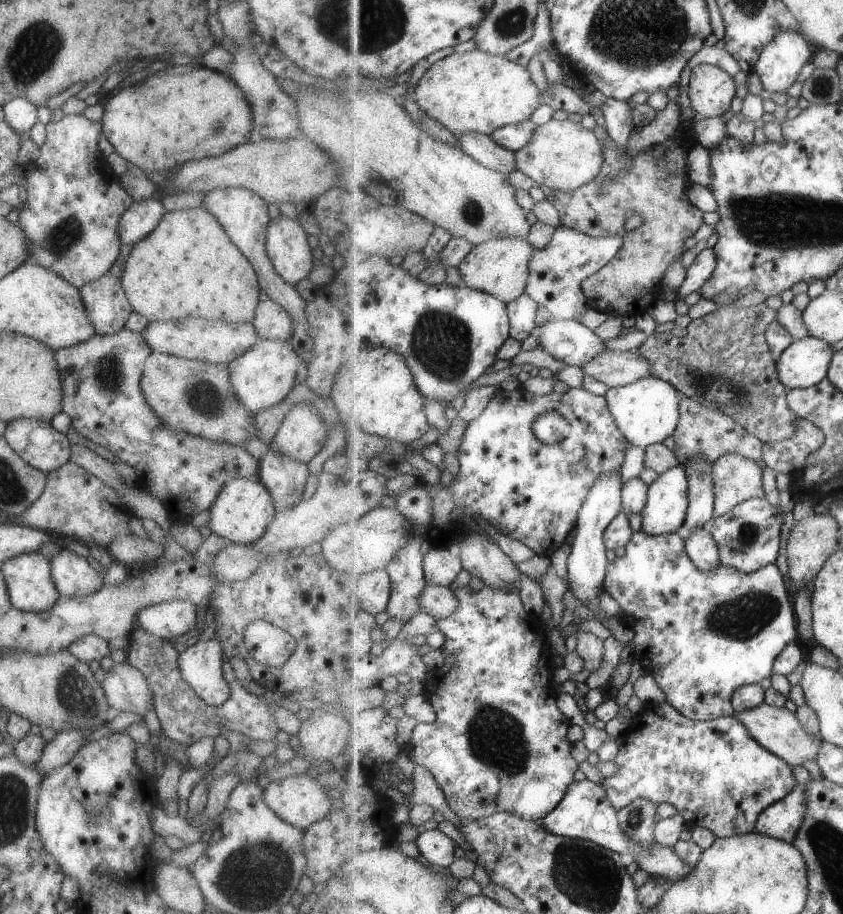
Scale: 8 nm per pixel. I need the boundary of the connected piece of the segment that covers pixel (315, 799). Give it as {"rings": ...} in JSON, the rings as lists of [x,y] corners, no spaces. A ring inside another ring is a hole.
{"rings":[[[305,774],[290,776],[283,780],[264,782],[262,799],[265,806],[273,811],[283,822],[304,831],[310,824],[327,816],[334,808],[328,794],[317,780],[309,778]]]}

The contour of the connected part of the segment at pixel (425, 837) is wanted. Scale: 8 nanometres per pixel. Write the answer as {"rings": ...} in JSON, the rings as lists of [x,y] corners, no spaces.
{"rings":[[[438,829],[423,831],[415,840],[421,857],[433,867],[447,869],[455,862],[455,847],[457,846],[447,834]]]}

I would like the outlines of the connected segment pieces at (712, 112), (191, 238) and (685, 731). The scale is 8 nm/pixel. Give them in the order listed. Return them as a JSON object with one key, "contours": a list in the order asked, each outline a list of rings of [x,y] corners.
{"contours":[[[[701,63],[694,66],[688,80],[688,94],[697,117],[723,116],[737,94],[737,84],[729,71],[717,65]]],[[[203,206],[165,211],[157,226],[132,245],[120,281],[132,312],[148,321],[201,317],[250,323],[259,302],[260,286],[253,267]]],[[[655,701],[648,702],[645,704],[645,709],[643,711],[631,718],[631,723],[627,728],[627,732],[619,736],[618,739],[620,751],[615,761],[617,761],[619,765],[619,770],[612,777],[607,777],[601,784],[608,791],[608,797],[612,805],[617,809],[622,809],[638,798],[651,800],[651,802],[656,802],[658,805],[661,803],[673,803],[673,806],[679,809],[679,813],[686,818],[691,829],[697,827],[709,829],[716,837],[730,837],[755,831],[760,814],[763,813],[768,806],[785,798],[795,789],[798,783],[797,780],[793,778],[792,766],[784,758],[773,754],[770,750],[761,746],[761,743],[757,742],[757,739],[754,739],[752,735],[749,734],[747,727],[735,715],[732,717],[719,717],[716,719],[696,721],[695,719],[687,718],[684,714],[681,714],[681,711],[677,710],[677,707],[674,707],[669,702],[661,704],[657,704]]]]}

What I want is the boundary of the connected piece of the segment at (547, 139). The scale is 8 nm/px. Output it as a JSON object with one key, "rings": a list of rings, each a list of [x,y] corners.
{"rings":[[[570,118],[562,121],[550,119],[537,127],[528,145],[516,151],[517,170],[536,181],[542,189],[574,191],[599,176],[604,165],[604,148],[595,132],[581,123]]]}

